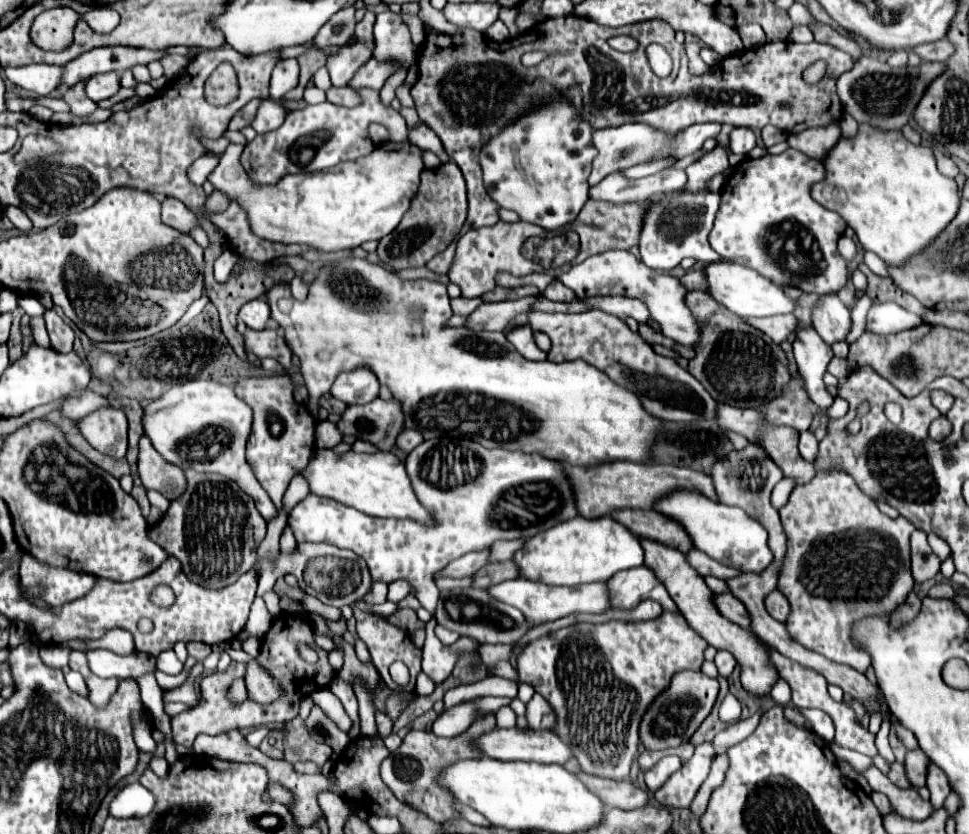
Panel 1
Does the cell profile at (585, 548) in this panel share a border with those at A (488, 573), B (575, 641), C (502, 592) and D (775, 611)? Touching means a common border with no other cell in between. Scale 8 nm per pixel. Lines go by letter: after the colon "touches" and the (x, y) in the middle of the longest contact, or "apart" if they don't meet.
A: touches (517, 567)
B: apart
C: touches (561, 585)
D: apart

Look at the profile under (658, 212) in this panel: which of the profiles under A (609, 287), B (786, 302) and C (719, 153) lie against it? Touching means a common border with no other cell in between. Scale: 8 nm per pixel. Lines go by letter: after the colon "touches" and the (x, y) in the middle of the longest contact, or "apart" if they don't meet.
A: touches (654, 269)
B: touches (718, 262)
C: touches (693, 192)

